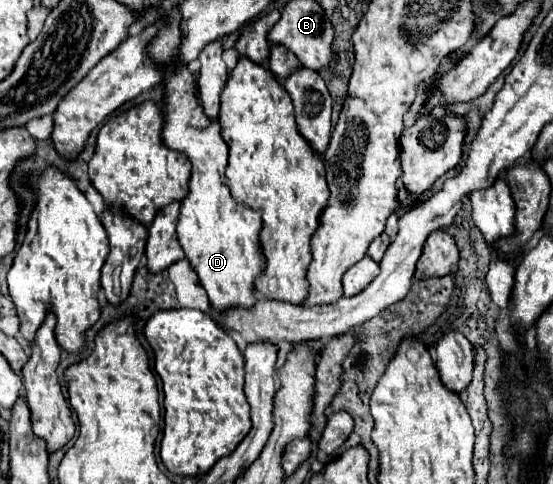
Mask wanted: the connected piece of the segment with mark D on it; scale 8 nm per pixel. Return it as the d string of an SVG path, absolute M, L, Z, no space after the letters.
M211 42L207 44L205 50L201 50L199 54L199 62L201 62L201 70L199 70L199 98L195 94L195 80L191 76L191 72L187 70L187 66L181 66L173 72L173 76L165 78L167 84L167 102L165 102L165 128L163 128L163 142L173 148L173 150L181 150L189 156L191 160L191 180L189 180L189 194L183 198L181 202L181 216L179 216L179 224L177 224L177 236L179 242L185 250L185 258L191 262L193 270L199 276L201 286L207 290L209 302L215 310L219 312L227 312L233 308L243 308L249 310L255 302L255 288L253 284L257 282L257 276L261 276L261 272L265 270L265 256L261 252L261 212L245 208L241 204L237 204L231 198L229 188L225 186L225 168L227 168L227 156L229 156L229 148L221 138L221 126L217 122L219 118L219 94L227 82L227 66L221 58L221 44Z

